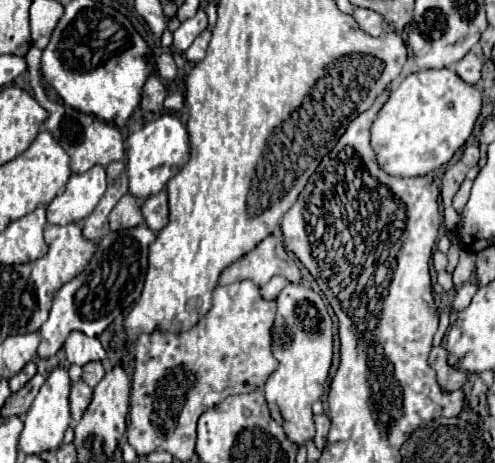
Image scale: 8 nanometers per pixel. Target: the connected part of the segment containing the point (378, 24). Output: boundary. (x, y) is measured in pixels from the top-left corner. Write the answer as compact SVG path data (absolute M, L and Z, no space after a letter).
M356 9L354 13L354 19L358 21L360 29L366 31L368 35L372 37L378 37L382 33L382 17L376 13L376 11L370 11L370 9Z

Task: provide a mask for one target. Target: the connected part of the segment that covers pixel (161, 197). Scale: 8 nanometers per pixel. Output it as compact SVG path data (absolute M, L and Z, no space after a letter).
M160 191L158 195L152 195L152 197L144 199L142 215L146 219L146 225L154 233L158 233L162 227L166 227L166 223L168 223L168 199L166 199L166 191Z

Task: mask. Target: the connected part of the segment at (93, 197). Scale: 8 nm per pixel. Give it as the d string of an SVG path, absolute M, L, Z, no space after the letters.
M102 165L86 173L70 175L66 191L48 205L48 223L66 225L88 217L106 191L106 171Z

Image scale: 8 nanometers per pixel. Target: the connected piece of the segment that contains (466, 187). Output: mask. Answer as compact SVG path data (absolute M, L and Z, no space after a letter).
M466 179L466 181L462 183L462 187L458 189L458 193L454 195L454 209L456 209L456 213L460 213L460 211L464 209L466 201L468 201L468 195L470 195L470 187L472 187L472 181Z

